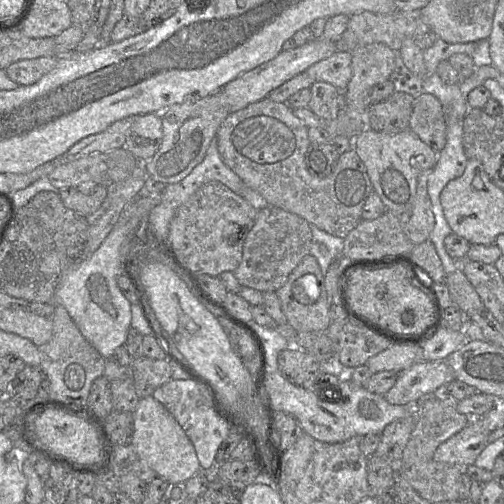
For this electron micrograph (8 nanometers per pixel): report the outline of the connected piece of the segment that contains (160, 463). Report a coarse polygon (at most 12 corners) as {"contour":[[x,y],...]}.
{"contour":[[153,396],[133,412],[138,459],[169,483],[200,470],[195,448]]}

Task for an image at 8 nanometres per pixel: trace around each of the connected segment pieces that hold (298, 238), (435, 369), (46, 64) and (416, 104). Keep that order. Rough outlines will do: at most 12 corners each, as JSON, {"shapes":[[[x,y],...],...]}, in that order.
{"shapes":[[[257,211],[242,259],[241,286],[275,292],[309,254],[302,217]],[[445,360],[399,372],[384,397],[412,407],[440,393],[453,378]],[[57,57],[21,60],[5,72],[19,86],[36,83]],[[435,96],[414,98],[409,127],[436,153],[446,117]]]}

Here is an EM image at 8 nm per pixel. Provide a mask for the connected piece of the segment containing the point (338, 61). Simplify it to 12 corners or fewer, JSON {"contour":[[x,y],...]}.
{"contour":[[339,50],[304,72],[314,82],[344,91],[352,52]]}

